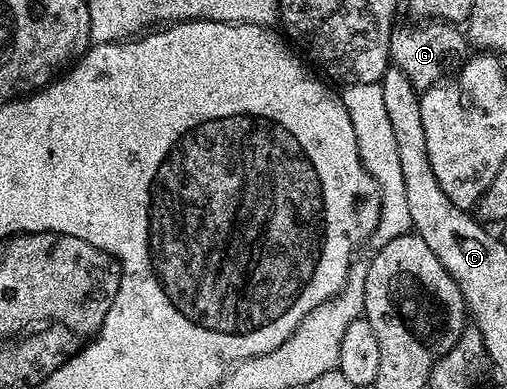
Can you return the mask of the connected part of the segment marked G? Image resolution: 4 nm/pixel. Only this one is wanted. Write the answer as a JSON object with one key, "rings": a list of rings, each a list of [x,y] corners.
{"rings":[[[432,19],[411,23],[415,24],[397,26],[391,32],[391,64],[399,68],[415,88],[426,90],[463,67],[469,56],[469,45],[466,35],[456,25]]]}

